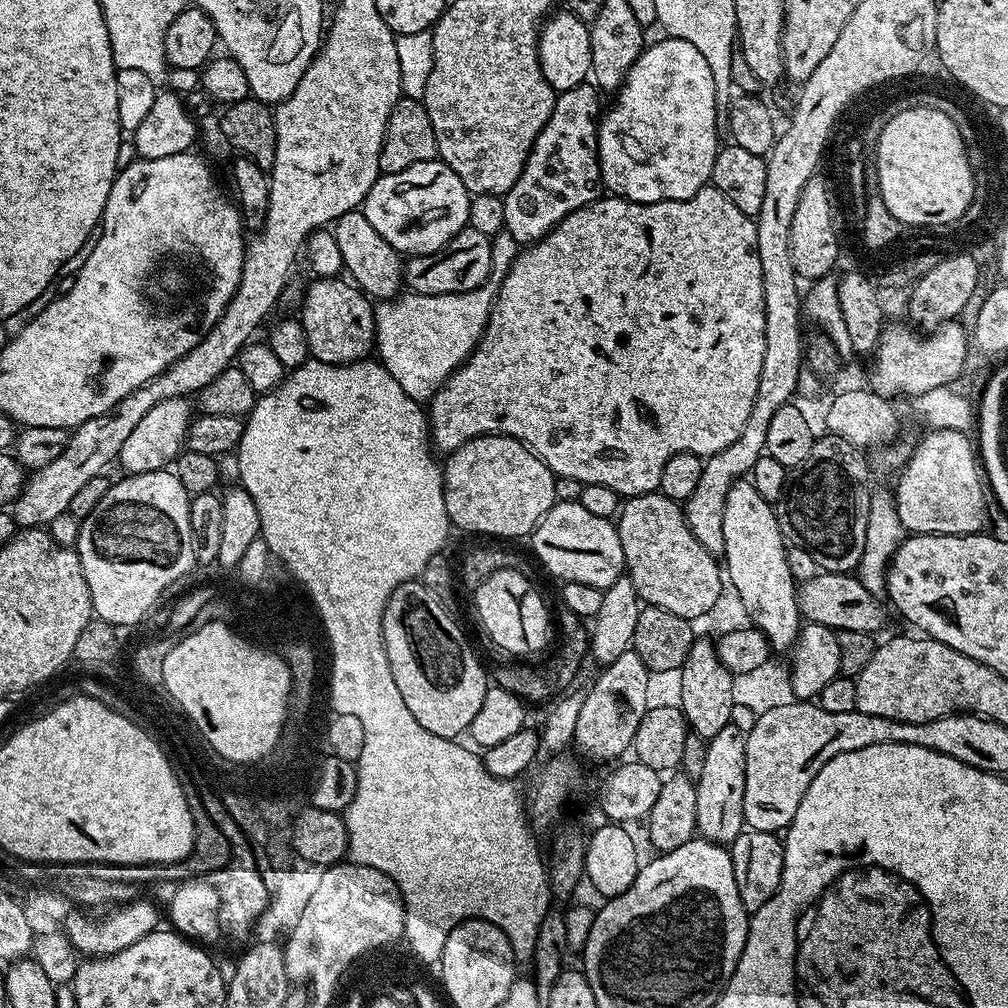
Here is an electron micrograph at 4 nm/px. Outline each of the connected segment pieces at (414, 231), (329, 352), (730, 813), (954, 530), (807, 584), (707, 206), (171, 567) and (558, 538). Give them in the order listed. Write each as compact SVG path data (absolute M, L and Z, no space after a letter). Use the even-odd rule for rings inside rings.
M437 158L379 175L363 201L362 211L370 226L374 226L392 248L409 258L443 250L459 231L469 227L469 199L462 178Z
M316 278L311 282L298 313L302 330L306 330L309 357L327 364L352 364L365 359L376 342L373 301L344 278Z
M733 722L722 726L714 738L707 741L706 763L702 774L694 781L698 794L696 830L703 839L728 846L745 830L744 795L746 794L745 729Z
M933 428L911 449L906 467L900 480L898 507L904 522L905 533L922 536L969 536L984 532L988 524L988 502L986 484L982 479L982 464L978 459L973 441L968 441L969 433L958 429Z
M820 570L816 576L798 584L796 601L801 617L809 624L869 634L876 634L884 624L884 608L879 604L881 601L870 590L866 590L856 574Z
M711 186L700 188L698 194L685 200L663 200L653 204L639 204L608 194L585 208L566 214L566 218L555 224L541 240L527 245L517 255L492 303L484 337L476 343L468 359L449 374L427 405L430 443L437 453L451 454L476 436L513 436L546 462L556 476L578 478L584 485L610 486L610 490L622 498L641 496L659 489L662 466L666 466L674 454L693 452L707 458L718 450L726 450L726 446L742 434L758 394L758 378L762 374L765 354L766 314L755 219L742 214L722 190Z
M170 470L138 472L123 478L116 480L89 516L79 521L80 533L74 545L90 590L92 611L113 626L138 623L152 607L151 612L160 604L160 595L196 564L190 534L190 497L182 482Z
M561 500L553 504L552 509L537 524L536 531L531 533L531 540L541 566L550 575L557 576L560 582L582 582L582 586L594 586L603 590L619 576L625 575L619 527L612 520L598 518L598 514L590 514L590 510L586 510L586 506L582 506L579 500Z

